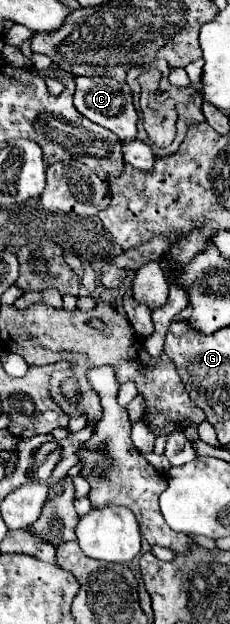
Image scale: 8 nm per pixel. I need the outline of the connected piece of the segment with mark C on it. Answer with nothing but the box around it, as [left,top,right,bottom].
[75,76,137,140]

